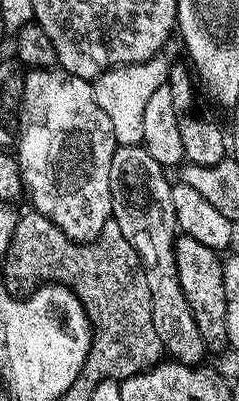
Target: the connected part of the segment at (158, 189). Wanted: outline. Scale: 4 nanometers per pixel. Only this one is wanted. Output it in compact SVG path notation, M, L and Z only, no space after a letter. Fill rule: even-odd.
M119 145L113 153L113 165L109 165L109 189L111 190L111 217L121 225L125 241L137 249L143 262L145 277L149 281L149 297L153 313L153 329L161 337L164 352L179 363L198 364L203 354L208 354L207 342L193 321L189 301L181 293L176 273L175 245L177 226L171 189L172 180L167 180L165 168L142 145Z

